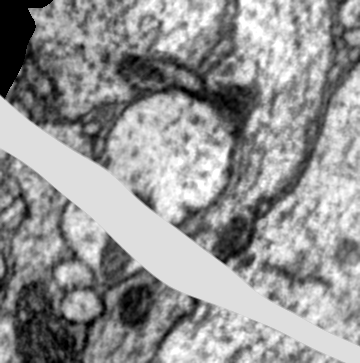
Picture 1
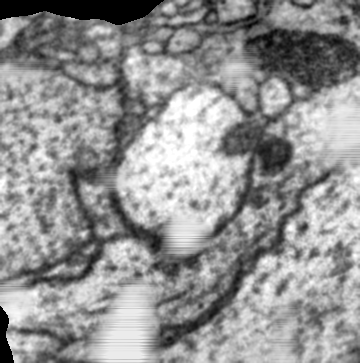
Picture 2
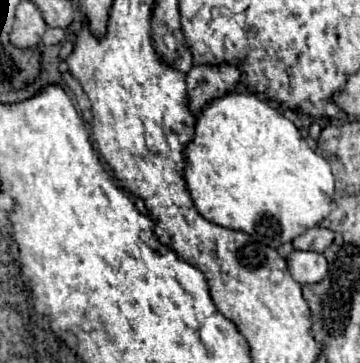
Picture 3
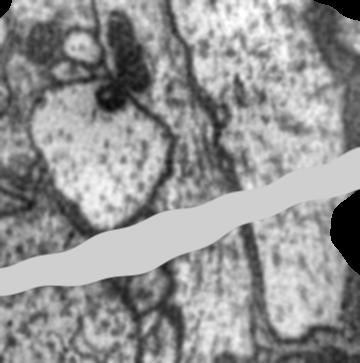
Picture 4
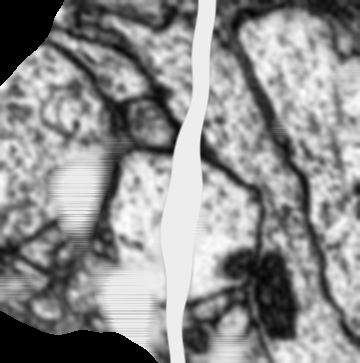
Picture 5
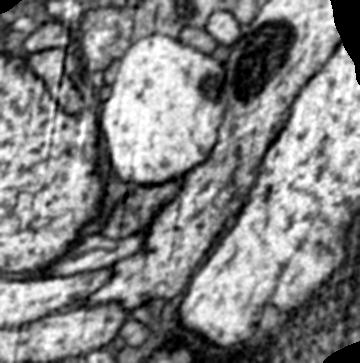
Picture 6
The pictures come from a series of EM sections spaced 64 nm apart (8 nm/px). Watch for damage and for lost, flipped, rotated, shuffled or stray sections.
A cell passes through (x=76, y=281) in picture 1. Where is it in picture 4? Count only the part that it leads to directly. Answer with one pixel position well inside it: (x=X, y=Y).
(x=63, y=70)

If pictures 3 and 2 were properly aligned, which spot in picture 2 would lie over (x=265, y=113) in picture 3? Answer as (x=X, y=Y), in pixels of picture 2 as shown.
(x=133, y=159)

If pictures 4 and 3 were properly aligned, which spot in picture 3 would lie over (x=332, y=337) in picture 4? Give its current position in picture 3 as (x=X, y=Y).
(x=12, y=121)

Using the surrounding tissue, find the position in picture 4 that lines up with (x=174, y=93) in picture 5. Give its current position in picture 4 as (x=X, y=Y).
(x=195, y=285)

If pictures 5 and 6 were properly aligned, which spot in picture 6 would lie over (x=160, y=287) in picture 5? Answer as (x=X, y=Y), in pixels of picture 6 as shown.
(x=161, y=55)

